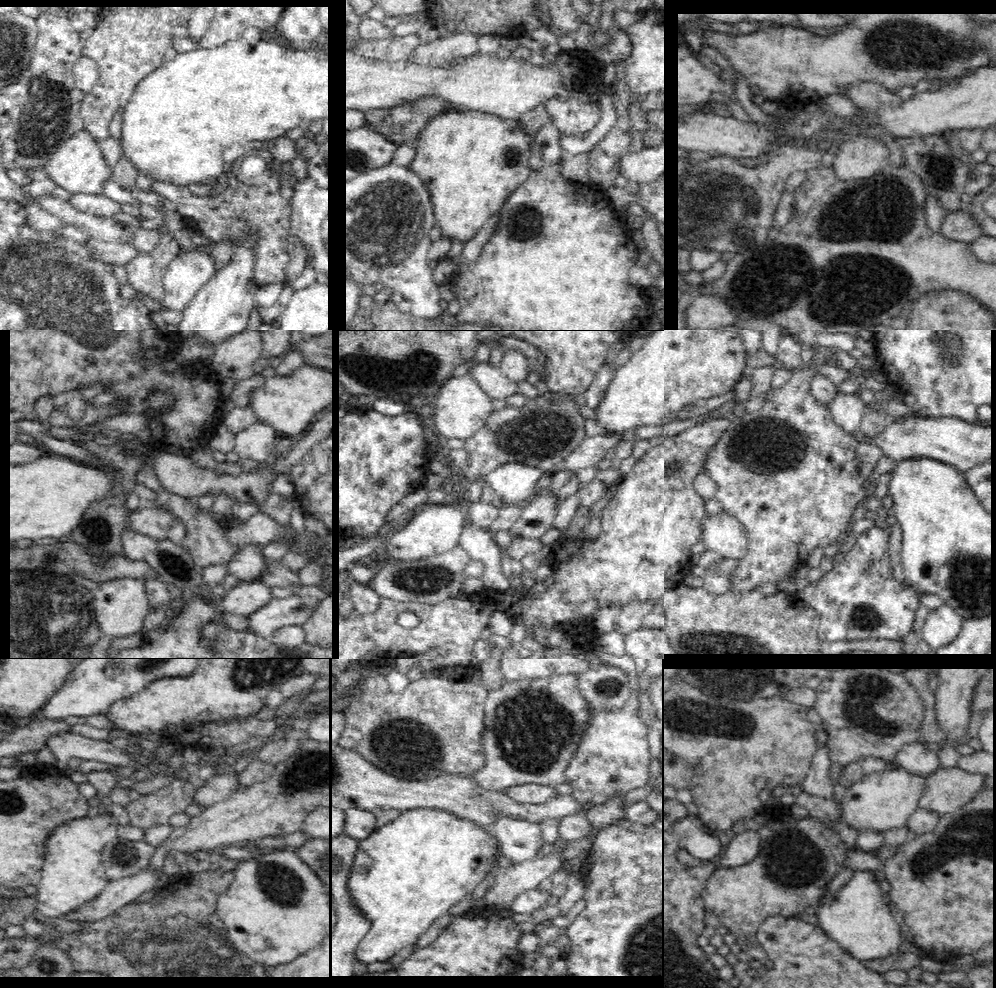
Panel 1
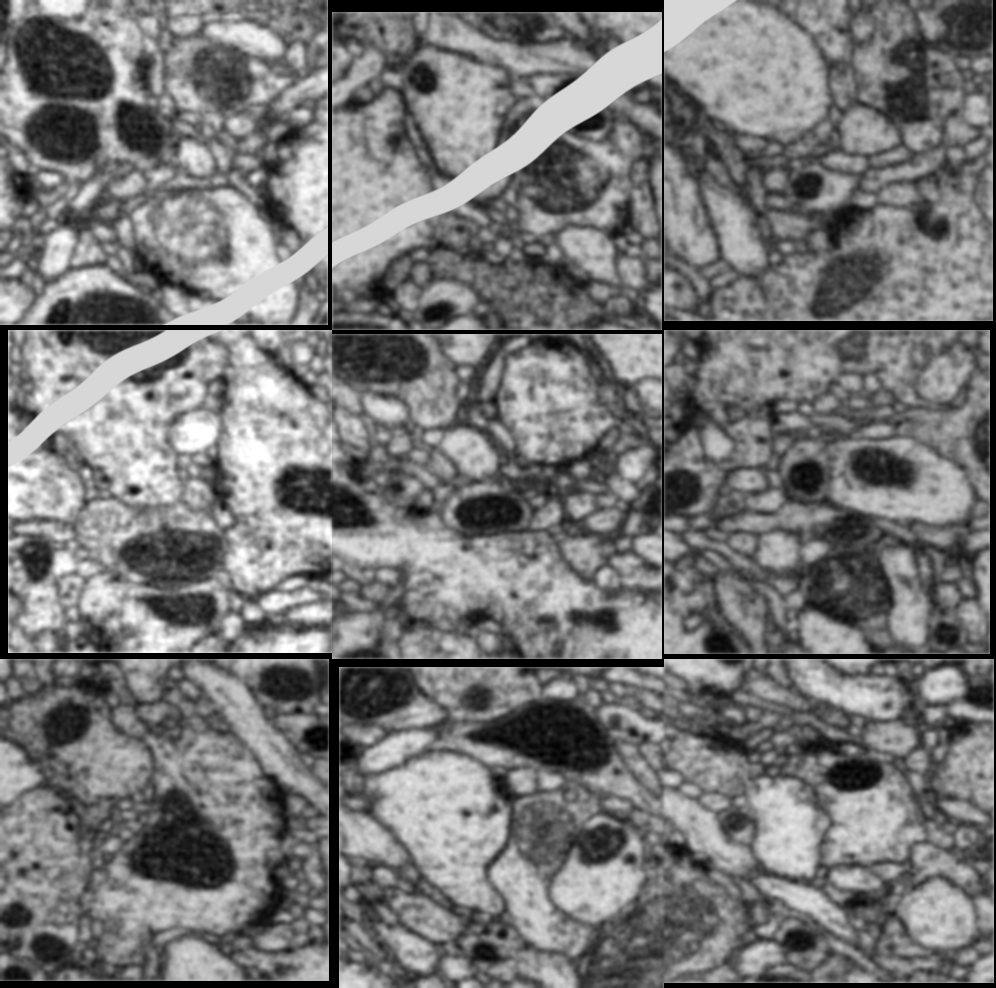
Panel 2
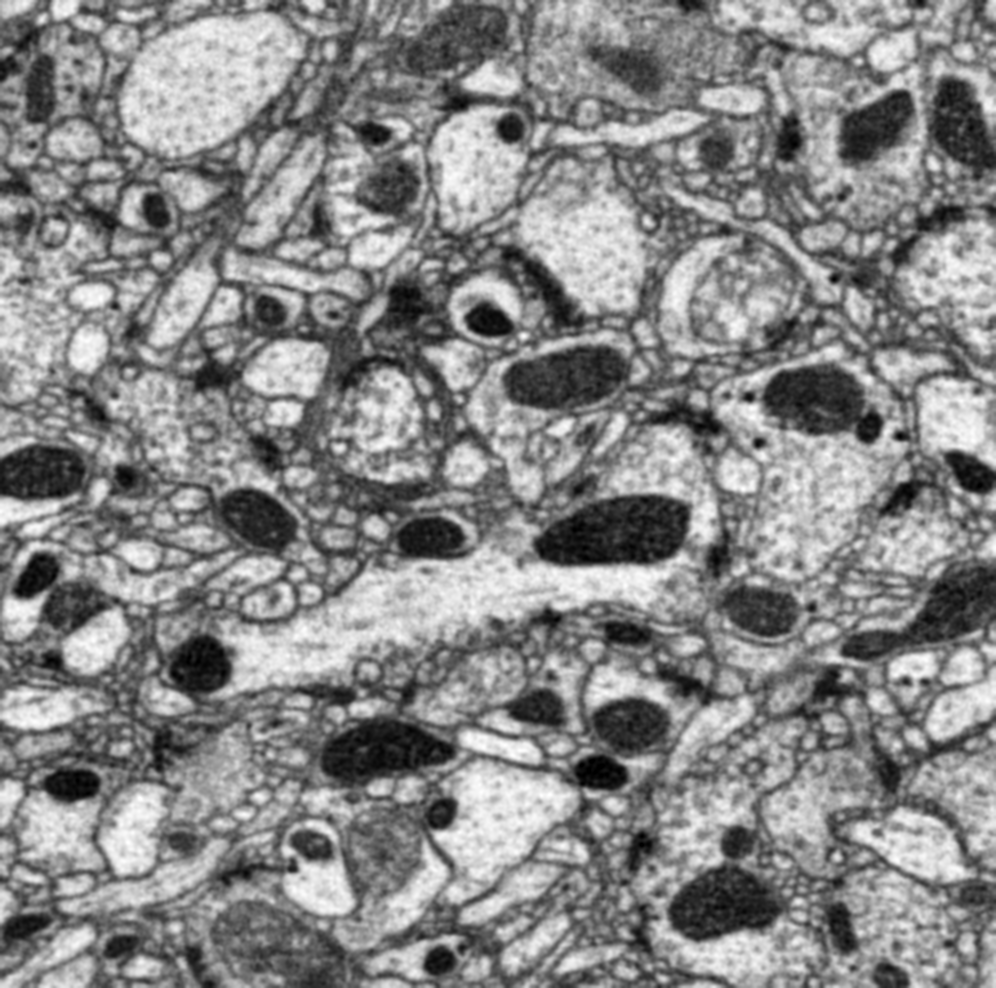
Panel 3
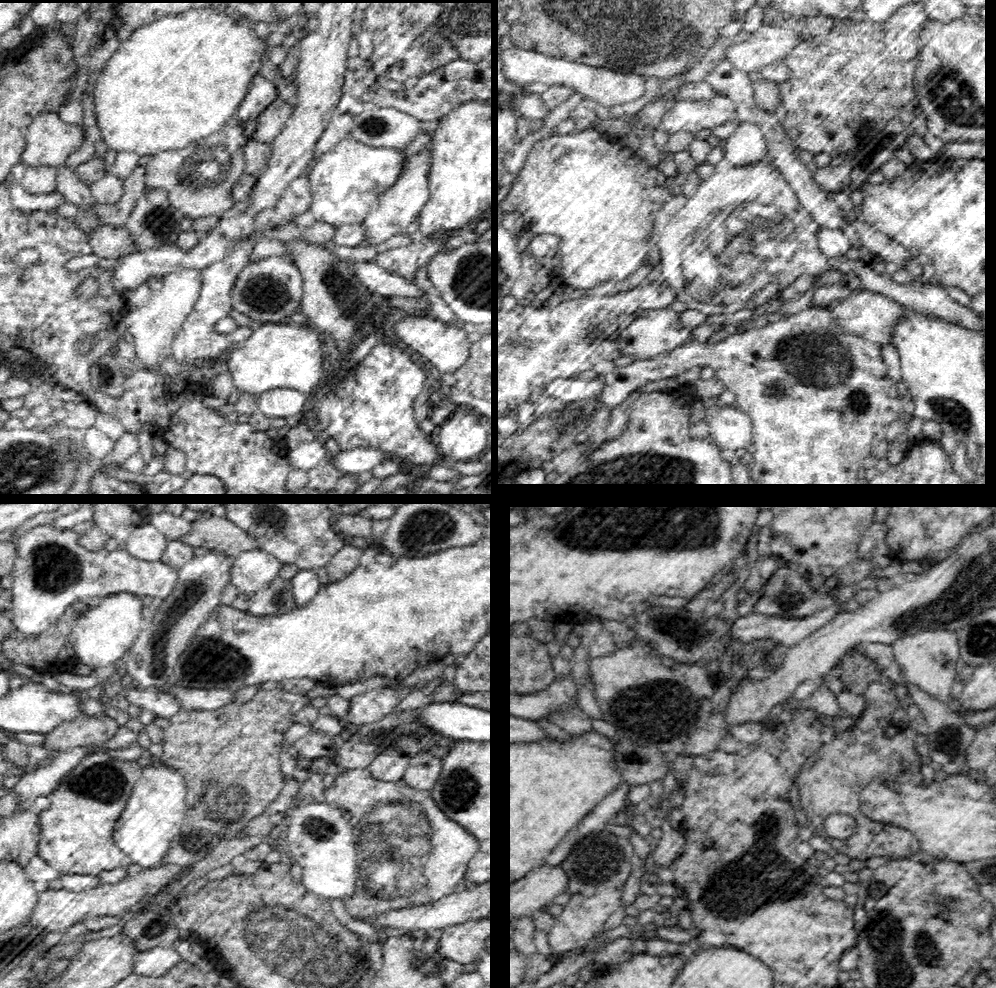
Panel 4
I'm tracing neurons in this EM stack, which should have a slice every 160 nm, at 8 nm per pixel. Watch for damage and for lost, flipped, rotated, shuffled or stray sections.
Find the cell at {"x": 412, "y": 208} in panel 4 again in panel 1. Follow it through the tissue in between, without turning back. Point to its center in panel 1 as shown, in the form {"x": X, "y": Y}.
{"x": 312, "y": 311}

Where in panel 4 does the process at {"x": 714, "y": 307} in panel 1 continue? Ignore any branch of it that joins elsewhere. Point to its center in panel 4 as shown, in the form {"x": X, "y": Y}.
{"x": 747, "y": 148}

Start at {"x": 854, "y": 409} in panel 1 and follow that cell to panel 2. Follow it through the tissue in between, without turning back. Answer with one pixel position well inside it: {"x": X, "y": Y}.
{"x": 59, "y": 246}

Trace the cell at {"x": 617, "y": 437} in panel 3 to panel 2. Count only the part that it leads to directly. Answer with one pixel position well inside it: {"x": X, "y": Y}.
{"x": 352, "y": 429}

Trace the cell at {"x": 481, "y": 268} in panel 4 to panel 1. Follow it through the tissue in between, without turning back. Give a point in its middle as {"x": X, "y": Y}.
{"x": 490, "y": 380}

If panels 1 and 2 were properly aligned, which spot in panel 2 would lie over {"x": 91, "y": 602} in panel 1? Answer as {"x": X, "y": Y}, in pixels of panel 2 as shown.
{"x": 803, "y": 567}

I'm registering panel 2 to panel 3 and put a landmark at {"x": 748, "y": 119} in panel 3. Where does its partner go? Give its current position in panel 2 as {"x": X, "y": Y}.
{"x": 188, "y": 49}

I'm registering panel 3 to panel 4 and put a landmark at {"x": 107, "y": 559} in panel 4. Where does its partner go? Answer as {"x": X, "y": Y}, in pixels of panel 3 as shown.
{"x": 102, "y": 556}

